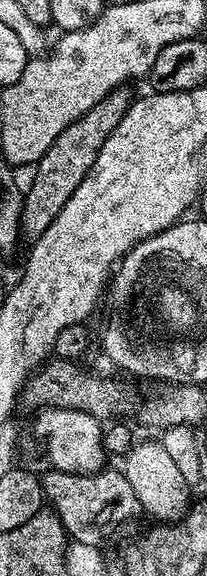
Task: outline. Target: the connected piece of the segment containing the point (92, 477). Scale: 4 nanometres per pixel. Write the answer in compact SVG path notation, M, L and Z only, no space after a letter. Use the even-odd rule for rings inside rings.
M105 468L98 474L67 474L49 469L47 473L42 478L47 505L59 516L65 535L77 542L96 546L111 532L112 526L126 521L131 514L141 513L138 496L134 496L130 480L119 469Z

